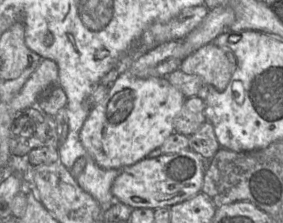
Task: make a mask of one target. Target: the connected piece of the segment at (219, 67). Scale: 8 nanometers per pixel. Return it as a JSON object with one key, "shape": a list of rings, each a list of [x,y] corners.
{"shape":[[[208,43],[183,59],[179,69],[186,74],[200,77],[204,85],[212,85],[216,90],[222,92],[236,69],[236,58],[229,48],[221,48],[213,43]]]}

